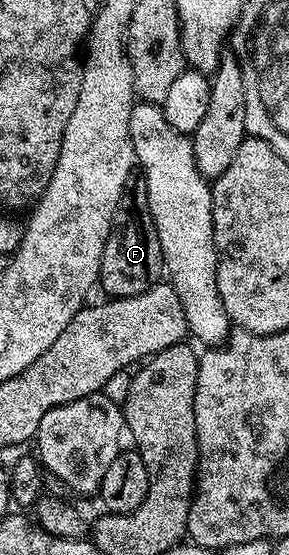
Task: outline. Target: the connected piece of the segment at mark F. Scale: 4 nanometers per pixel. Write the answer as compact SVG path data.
M135 178L128 183L123 203L115 212L115 223L105 242L97 284L111 298L136 296L160 283L164 272L161 242L157 242L157 230L153 226L153 214L149 210L147 183L141 178Z

